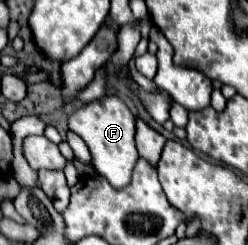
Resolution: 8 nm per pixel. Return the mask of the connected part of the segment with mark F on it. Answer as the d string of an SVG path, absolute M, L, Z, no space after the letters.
M110 94L100 100L88 102L70 116L68 126L90 148L92 166L98 170L98 174L104 176L112 186L124 188L130 182L130 174L138 158L138 152L134 146L134 114L124 104L124 100Z

